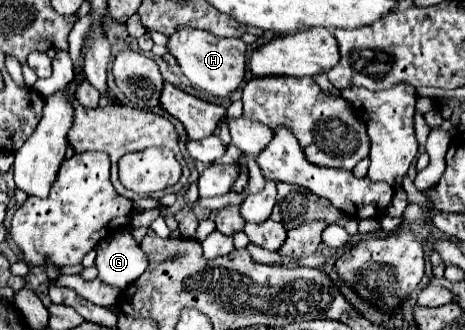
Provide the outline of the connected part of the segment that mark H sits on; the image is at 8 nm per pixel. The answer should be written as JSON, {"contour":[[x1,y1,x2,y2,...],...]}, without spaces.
{"contour":[[180,28,180,32,174,32,168,42,170,52,176,56,182,72,192,82,192,86,216,96,226,98,230,92,234,92,246,72,246,44,242,38,218,38,212,32,196,30,196,28]]}

